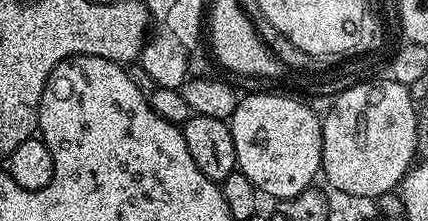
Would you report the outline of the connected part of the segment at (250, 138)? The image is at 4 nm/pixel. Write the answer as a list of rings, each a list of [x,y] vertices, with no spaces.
[[[249,95],[240,100],[237,104],[237,108],[235,109],[235,113],[233,114],[232,119],[228,120],[229,128],[231,129],[231,137],[235,141],[235,157],[237,158],[237,170],[241,171],[245,176],[248,177],[250,181],[252,181],[258,192],[262,196],[270,195],[274,201],[280,201],[283,199],[290,199],[291,197],[295,197],[299,193],[303,193],[309,187],[314,186],[316,177],[318,178],[319,172],[321,171],[321,124],[323,119],[316,115],[309,108],[308,102],[300,101],[297,99],[292,99],[289,95]]]

